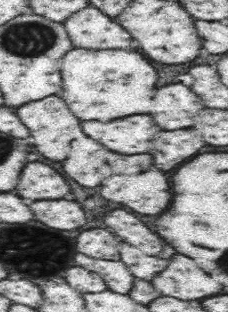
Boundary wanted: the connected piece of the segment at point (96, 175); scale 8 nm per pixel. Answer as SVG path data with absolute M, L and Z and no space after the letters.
M85 134L69 144L71 152L63 162L63 172L67 172L85 188L101 188L103 182L111 176L111 166L107 164L109 150L105 150L99 142L91 140Z

